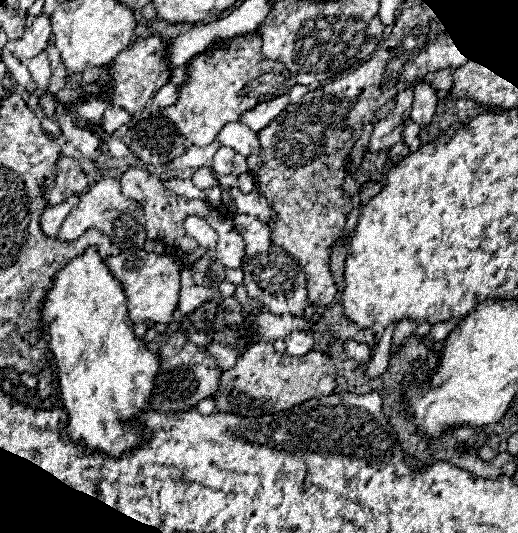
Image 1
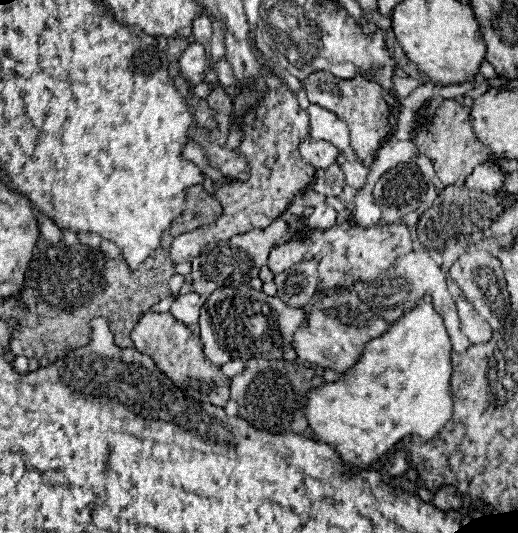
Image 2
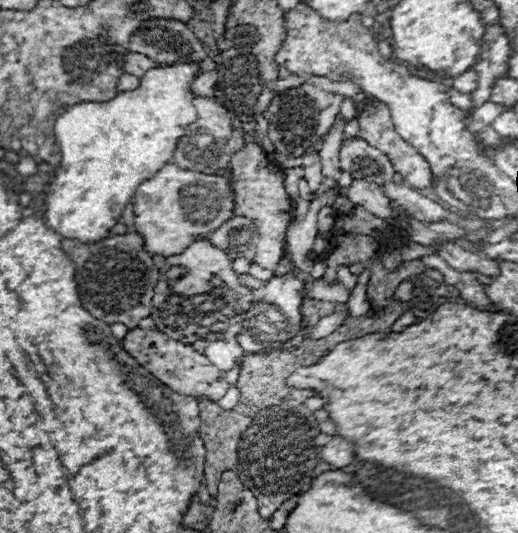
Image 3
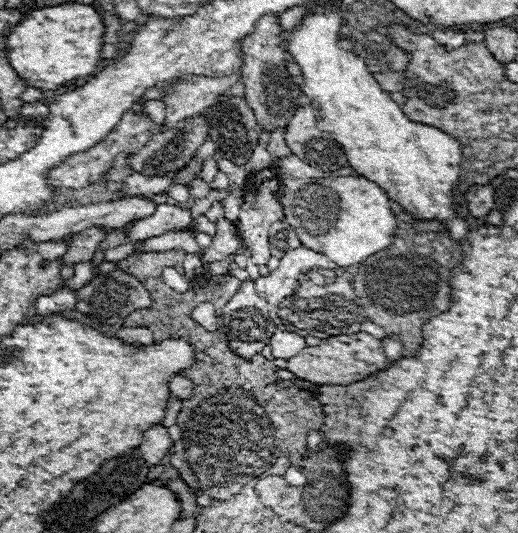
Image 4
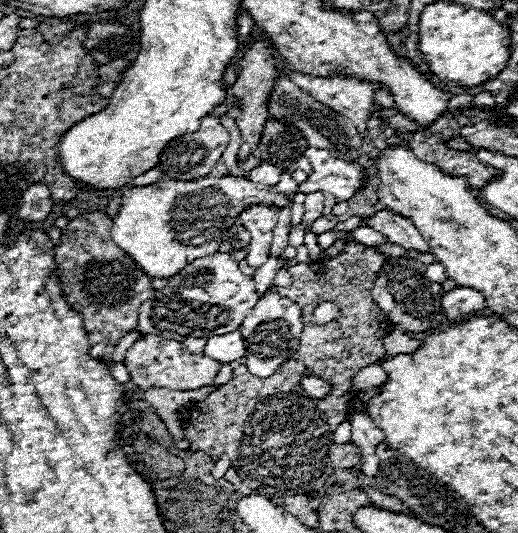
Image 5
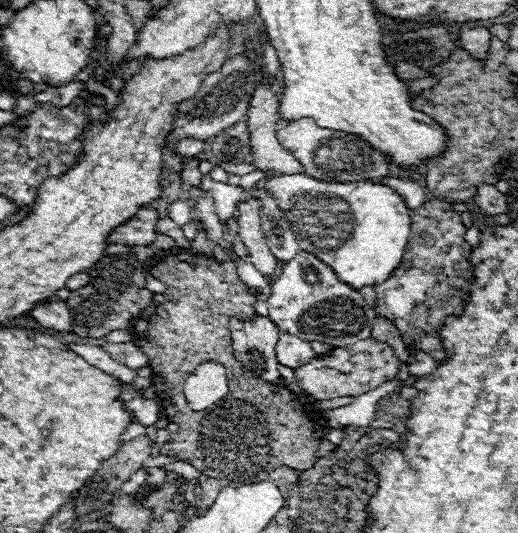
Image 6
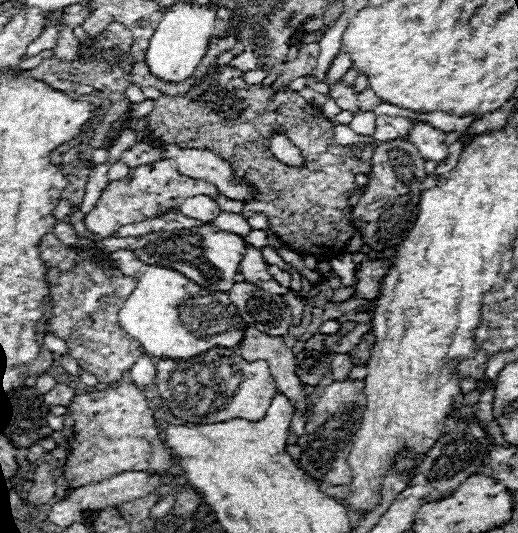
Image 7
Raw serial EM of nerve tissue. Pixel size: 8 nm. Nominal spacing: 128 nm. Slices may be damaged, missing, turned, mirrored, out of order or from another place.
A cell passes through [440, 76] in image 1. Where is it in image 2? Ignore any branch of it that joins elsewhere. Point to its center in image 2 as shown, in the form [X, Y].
[201, 26]

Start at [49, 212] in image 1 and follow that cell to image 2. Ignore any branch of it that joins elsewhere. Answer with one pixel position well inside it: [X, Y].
[477, 330]

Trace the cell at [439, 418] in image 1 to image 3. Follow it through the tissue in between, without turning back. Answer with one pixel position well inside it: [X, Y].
[332, 517]

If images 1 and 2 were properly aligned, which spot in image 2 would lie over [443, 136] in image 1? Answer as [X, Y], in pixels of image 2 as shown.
[165, 69]

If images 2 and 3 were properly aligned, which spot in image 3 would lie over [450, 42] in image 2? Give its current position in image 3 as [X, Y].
[421, 23]

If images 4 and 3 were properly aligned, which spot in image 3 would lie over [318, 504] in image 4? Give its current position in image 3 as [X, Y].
[197, 520]

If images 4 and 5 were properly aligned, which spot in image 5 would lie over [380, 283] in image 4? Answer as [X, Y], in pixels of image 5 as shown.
[132, 282]

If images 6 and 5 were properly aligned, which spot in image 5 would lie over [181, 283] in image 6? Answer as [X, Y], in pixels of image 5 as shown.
[341, 280]

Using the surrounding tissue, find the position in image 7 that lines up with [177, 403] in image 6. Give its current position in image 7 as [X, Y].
[296, 109]

